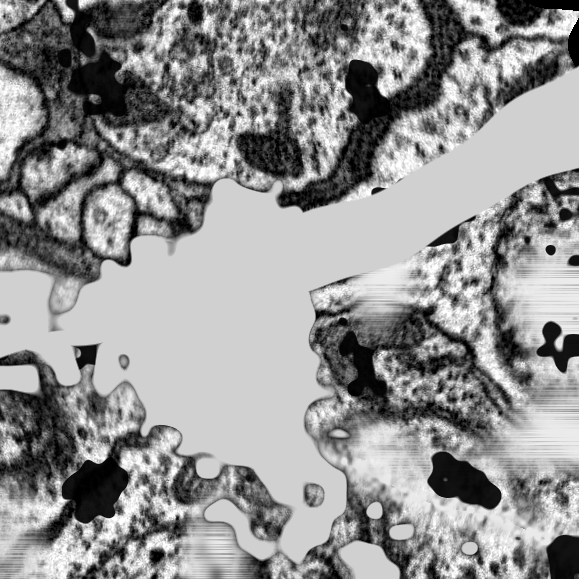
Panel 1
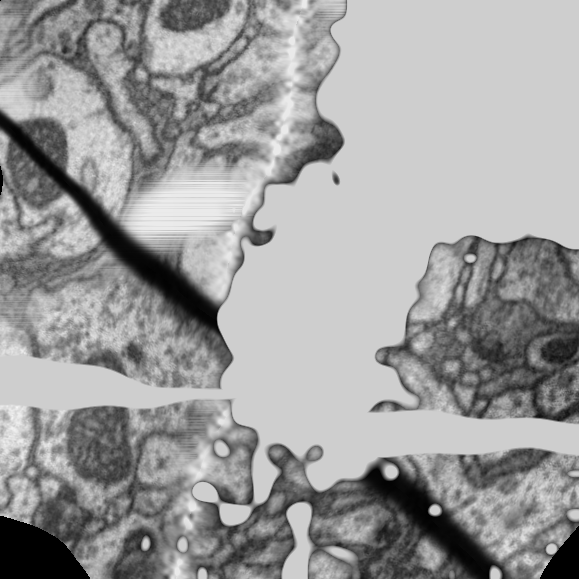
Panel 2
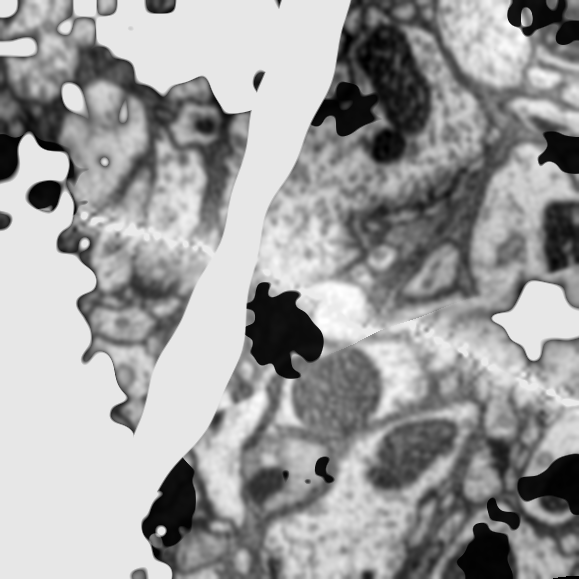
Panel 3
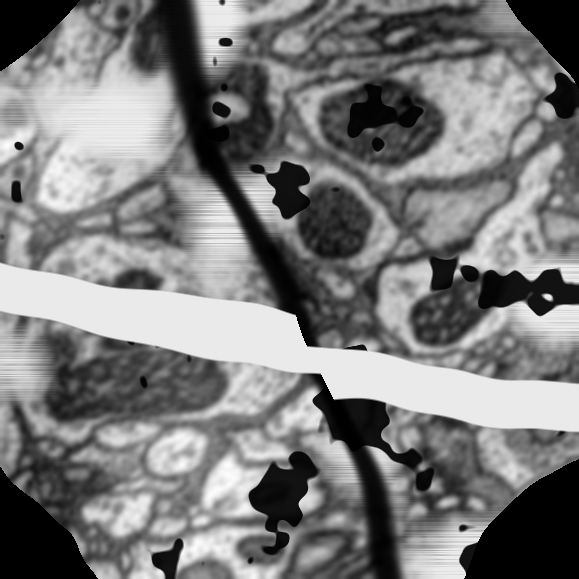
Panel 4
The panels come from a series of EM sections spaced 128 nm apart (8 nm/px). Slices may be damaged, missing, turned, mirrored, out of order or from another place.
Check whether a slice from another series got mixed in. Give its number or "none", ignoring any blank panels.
1

